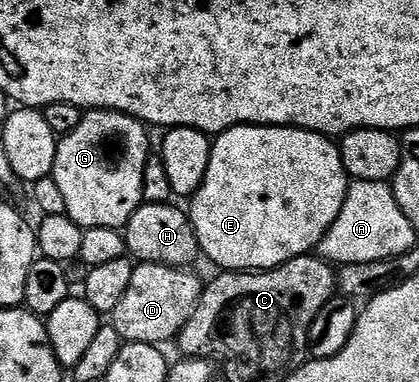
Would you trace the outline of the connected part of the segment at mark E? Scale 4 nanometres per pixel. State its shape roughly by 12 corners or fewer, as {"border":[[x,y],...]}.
{"border":[[228,128],[187,215],[218,269],[308,256],[351,177],[302,128]]}

